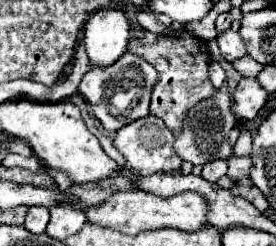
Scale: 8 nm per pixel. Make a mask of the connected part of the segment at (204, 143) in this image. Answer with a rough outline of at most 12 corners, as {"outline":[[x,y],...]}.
{"outline":[[228,77],[214,97],[190,109],[174,151],[204,165],[228,159]]}

